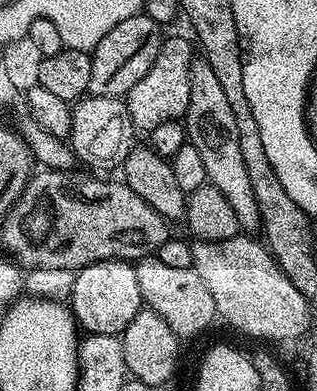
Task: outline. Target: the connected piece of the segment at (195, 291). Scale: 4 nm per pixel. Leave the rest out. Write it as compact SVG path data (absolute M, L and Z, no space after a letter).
M147 256L135 263L136 279L143 305L147 309L158 312L166 324L174 331L177 338L187 340L195 334L200 334L212 318L217 317L214 296L210 296L210 288L206 288L202 276L194 268L173 268L162 264L155 256Z

